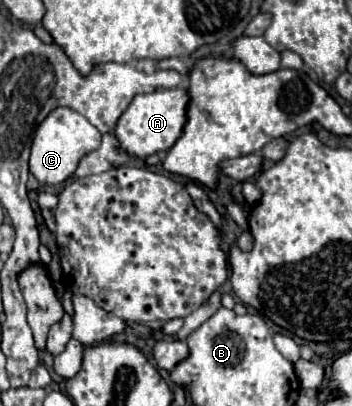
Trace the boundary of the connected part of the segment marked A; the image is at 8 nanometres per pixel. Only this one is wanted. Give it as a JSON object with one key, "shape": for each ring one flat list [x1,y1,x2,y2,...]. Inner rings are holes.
{"shape":[[183,87,153,91,147,95,137,95,131,101,131,105,125,109,125,113,119,117,119,121,113,129,113,135,117,137,121,151,125,151,131,157,145,159,153,153,171,149,183,131,183,125,187,119,185,117,187,103,189,103,189,95]]}

